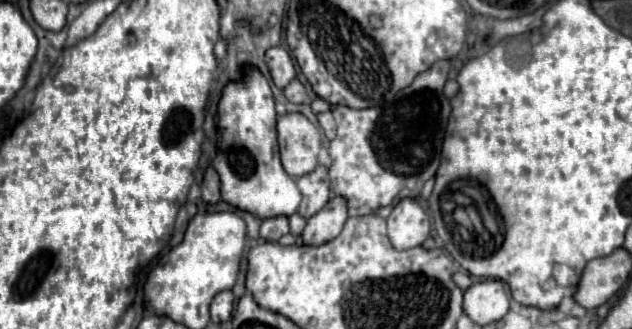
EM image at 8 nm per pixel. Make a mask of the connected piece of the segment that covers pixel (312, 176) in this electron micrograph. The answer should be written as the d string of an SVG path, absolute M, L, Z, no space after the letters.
M318 165L312 173L300 177L298 189L302 191L302 203L298 207L298 213L308 219L316 211L324 209L330 199L330 179L328 179L328 167Z

